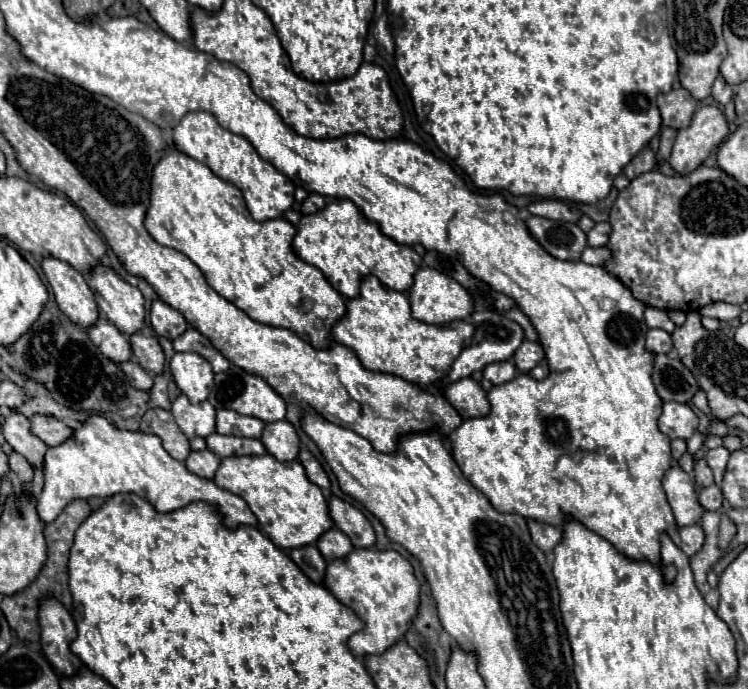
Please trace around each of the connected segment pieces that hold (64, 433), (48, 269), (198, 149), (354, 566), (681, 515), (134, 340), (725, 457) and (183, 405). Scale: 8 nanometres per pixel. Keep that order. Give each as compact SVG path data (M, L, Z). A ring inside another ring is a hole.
M35 413L29 421L31 421L31 433L49 447L63 443L67 437L71 437L71 431L73 431L69 425L65 425L63 421L55 419L51 415Z
M43 257L41 267L55 293L59 309L81 327L93 325L99 317L99 309L85 277L69 263L55 257Z
M211 113L185 115L173 129L173 145L187 157L205 163L219 179L235 185L243 193L247 209L251 211L255 221L275 219L291 209L295 201L295 183L281 171L277 171L269 161L261 159L255 147L245 137L223 129Z
M353 549L347 557L331 561L325 569L325 587L365 623L365 627L353 633L347 643L357 657L363 657L361 653L383 653L399 641L419 607L419 583L413 575L413 567L405 557L391 549Z
M673 465L663 477L663 489L667 493L667 501L673 509L675 521L679 527L695 525L705 509L699 503L699 491L695 479L687 475L679 465Z
M133 333L133 335L129 335L129 343L131 343L133 359L139 361L139 365L143 365L143 369L147 369L151 373L159 373L159 369L163 369L165 357L163 357L163 349L155 337L147 337L143 333Z
M723 445L721 447L717 447L717 449L709 449L707 453L705 453L705 457L707 457L707 463L711 465L711 469L713 469L713 475L715 475L715 483L717 485L721 485L721 481L723 481L723 475L725 475L725 469L727 469L727 461L729 461L729 449L725 449Z
M179 395L171 405L171 415L189 439L207 437L215 431L215 409L209 401L191 405L185 395Z

